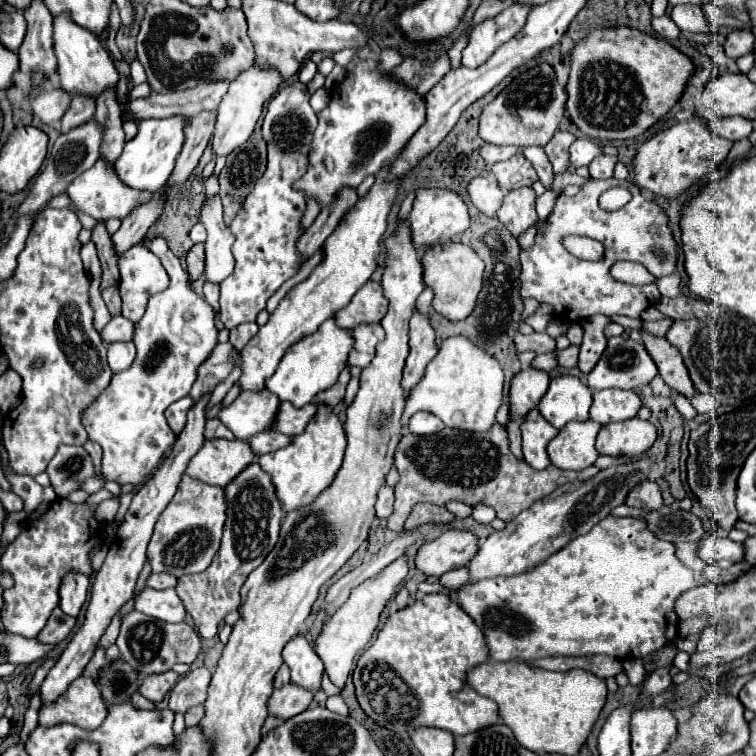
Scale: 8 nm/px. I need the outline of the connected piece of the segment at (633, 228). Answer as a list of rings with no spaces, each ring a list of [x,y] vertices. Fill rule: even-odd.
[[[615,177],[611,179],[605,179],[605,181],[587,181],[581,191],[575,195],[575,197],[567,197],[567,195],[559,195],[557,197],[557,203],[555,203],[555,209],[551,211],[551,215],[547,219],[543,219],[543,225],[539,229],[539,233],[535,235],[535,243],[533,247],[529,249],[521,249],[521,273],[519,273],[519,279],[521,279],[521,289],[519,289],[519,297],[525,301],[527,297],[533,297],[537,299],[539,303],[547,303],[553,307],[553,313],[557,319],[561,321],[571,321],[571,323],[577,323],[577,321],[583,321],[591,315],[597,315],[597,313],[603,313],[607,317],[611,315],[625,315],[625,317],[633,317],[633,319],[639,319],[639,315],[647,309],[647,307],[653,307],[659,299],[661,299],[661,293],[657,289],[657,283],[651,283],[651,285],[643,285],[643,287],[637,287],[637,285],[625,285],[625,283],[619,283],[615,281],[611,275],[609,275],[609,267],[615,263],[615,261],[637,261],[637,263],[643,263],[649,273],[653,273],[657,279],[665,277],[665,275],[671,275],[675,271],[675,261],[677,261],[677,245],[675,245],[675,239],[667,227],[667,215],[651,201],[651,197],[643,195],[643,191],[639,189],[639,185],[633,185],[629,181],[617,181]],[[611,187],[625,187],[627,191],[631,191],[631,201],[627,205],[623,205],[621,209],[617,211],[603,211],[599,207],[599,195]],[[565,235],[583,235],[583,237],[591,237],[591,239],[597,239],[597,241],[603,241],[605,245],[605,257],[601,261],[581,261],[577,257],[573,257],[569,251],[565,251],[565,247],[561,245],[561,239]],[[657,251],[661,253],[667,253],[667,259],[659,259],[657,257]]]

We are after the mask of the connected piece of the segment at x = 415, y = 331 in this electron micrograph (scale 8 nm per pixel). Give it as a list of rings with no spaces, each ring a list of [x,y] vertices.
[[[415,307],[413,317],[409,321],[409,357],[407,357],[403,381],[401,381],[401,385],[405,389],[413,387],[413,383],[417,383],[417,379],[421,379],[429,359],[433,359],[435,353],[437,353],[435,331],[429,323],[429,317],[419,313]]]

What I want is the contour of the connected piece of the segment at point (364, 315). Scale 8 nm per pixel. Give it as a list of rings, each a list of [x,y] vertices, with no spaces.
[[[369,281],[361,291],[357,291],[357,295],[353,295],[349,305],[337,311],[335,323],[341,329],[353,329],[361,323],[379,323],[387,313],[387,305],[389,301],[385,299],[381,285]]]

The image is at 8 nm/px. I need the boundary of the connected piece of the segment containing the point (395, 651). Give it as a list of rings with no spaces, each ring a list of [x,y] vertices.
[[[425,595],[421,601],[413,601],[405,609],[389,615],[375,643],[359,657],[359,663],[353,671],[355,695],[361,709],[377,725],[395,733],[409,733],[409,729],[417,727],[437,727],[453,735],[475,733],[479,729],[501,723],[497,703],[479,695],[467,683],[467,671],[485,661],[489,661],[489,647],[485,643],[483,631],[475,625],[475,621],[449,595]]]

